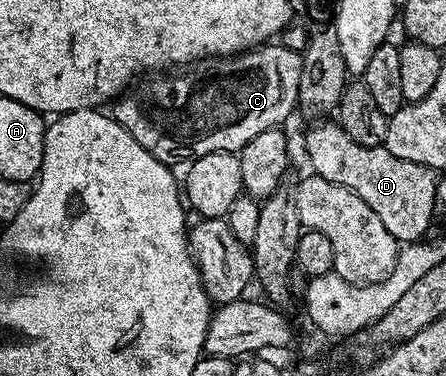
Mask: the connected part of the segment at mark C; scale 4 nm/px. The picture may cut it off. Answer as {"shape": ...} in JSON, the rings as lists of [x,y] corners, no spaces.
{"shape":[[[278,44],[259,45],[257,49],[246,49],[232,57],[206,57],[173,75],[143,76],[113,102],[112,116],[136,143],[140,143],[140,147],[144,147],[144,151],[148,151],[148,155],[171,167],[177,166],[177,161],[189,163],[213,153],[238,153],[248,139],[256,139],[260,131],[279,128],[286,123],[282,121],[289,119],[290,112],[299,108],[302,55],[297,48]]]}

